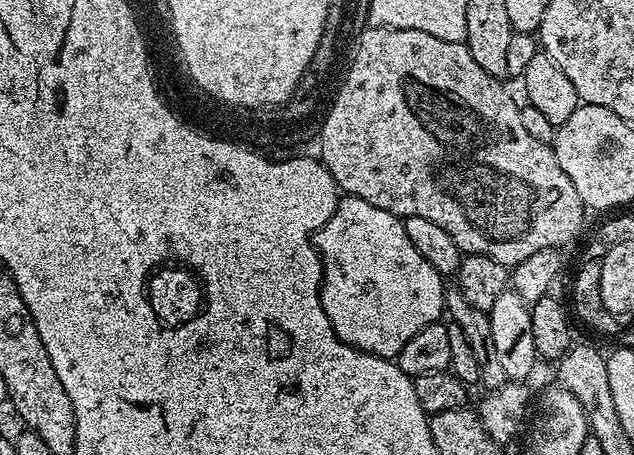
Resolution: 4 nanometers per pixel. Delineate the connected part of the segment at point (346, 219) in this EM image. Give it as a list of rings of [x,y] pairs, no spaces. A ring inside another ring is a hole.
[[[345,196],[338,199],[335,214],[331,214],[331,218],[327,218],[324,226],[316,232],[315,243],[317,252],[321,256],[321,305],[335,334],[344,344],[350,344],[352,348],[358,348],[364,352],[371,352],[375,356],[381,356],[384,360],[393,360],[399,354],[399,350],[403,350],[403,346],[407,346],[407,342],[411,342],[411,338],[415,338],[415,334],[419,334],[419,330],[423,330],[423,326],[438,323],[442,319],[443,313],[446,311],[446,281],[441,273],[435,270],[435,266],[431,266],[431,262],[427,262],[423,258],[423,254],[419,254],[419,250],[415,250],[415,246],[411,246],[411,238],[407,238],[405,221],[402,217],[387,210],[379,210],[379,206],[371,206],[371,202],[363,202],[363,198],[358,196]]]

